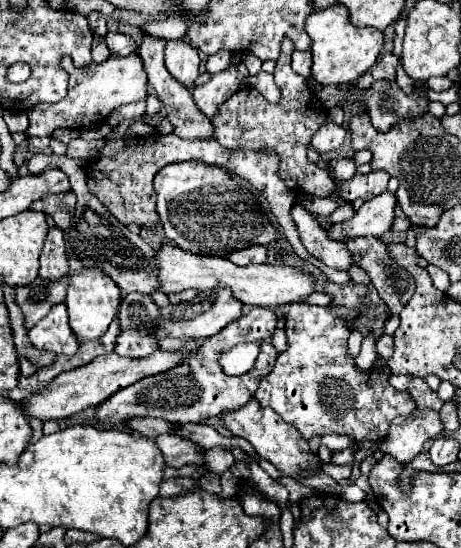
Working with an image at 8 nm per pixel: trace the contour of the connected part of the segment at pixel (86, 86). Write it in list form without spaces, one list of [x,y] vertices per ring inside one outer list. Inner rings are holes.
[[[111,55],[103,63],[89,63],[85,69],[73,69],[69,79],[67,95],[57,103],[41,103],[29,109],[29,127],[27,137],[47,137],[59,127],[85,129],[97,125],[109,117],[109,113],[121,105],[137,103],[147,97],[147,73],[143,71],[143,61],[139,55]]]

